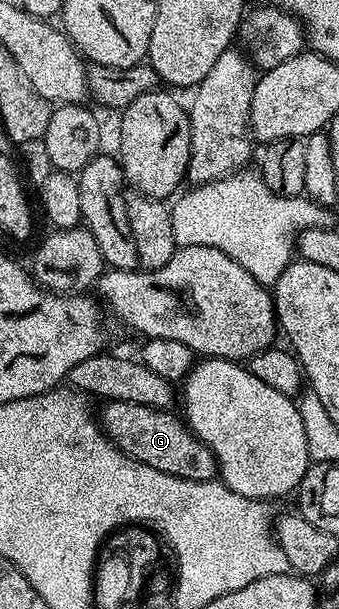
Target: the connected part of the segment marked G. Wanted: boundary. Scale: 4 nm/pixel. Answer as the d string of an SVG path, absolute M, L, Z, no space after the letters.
M106 402L103 407L102 414L100 410L102 433L129 458L135 458L173 478L213 482L219 477L216 456L179 415L177 418L170 410L157 410L131 402Z

